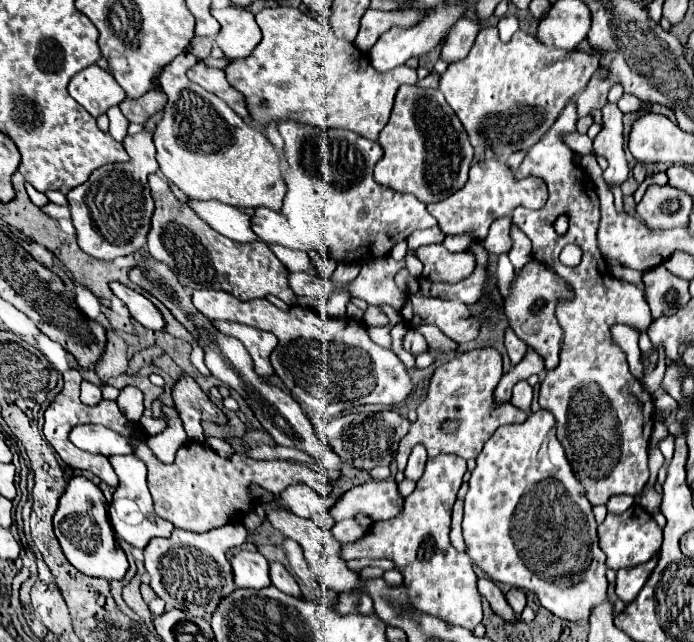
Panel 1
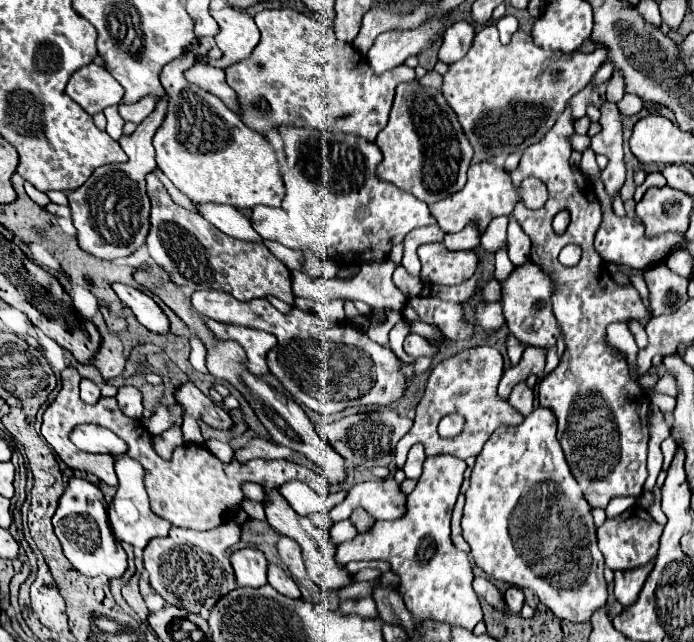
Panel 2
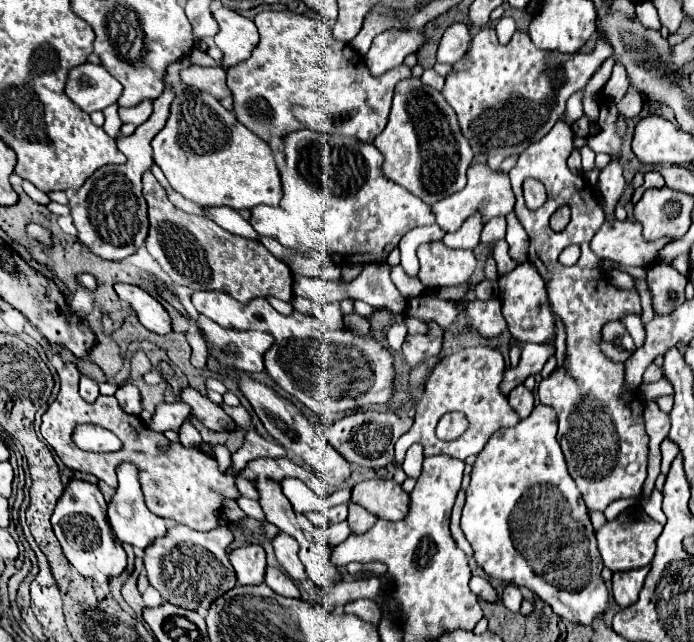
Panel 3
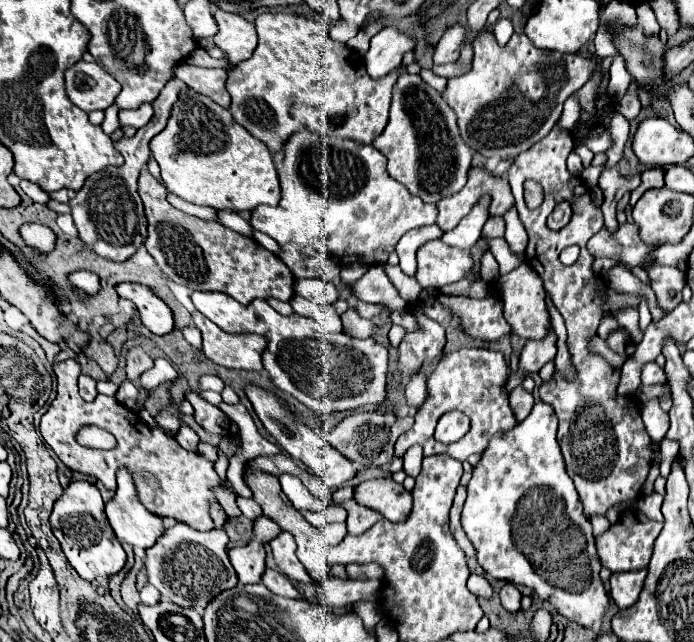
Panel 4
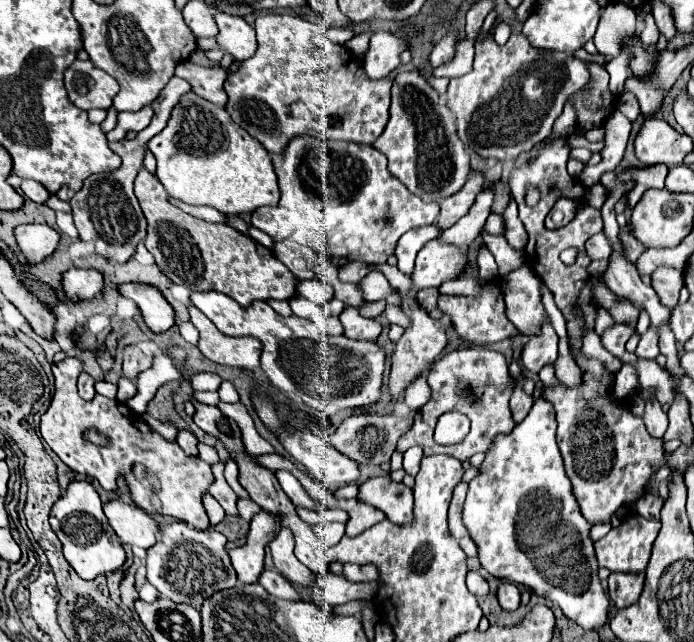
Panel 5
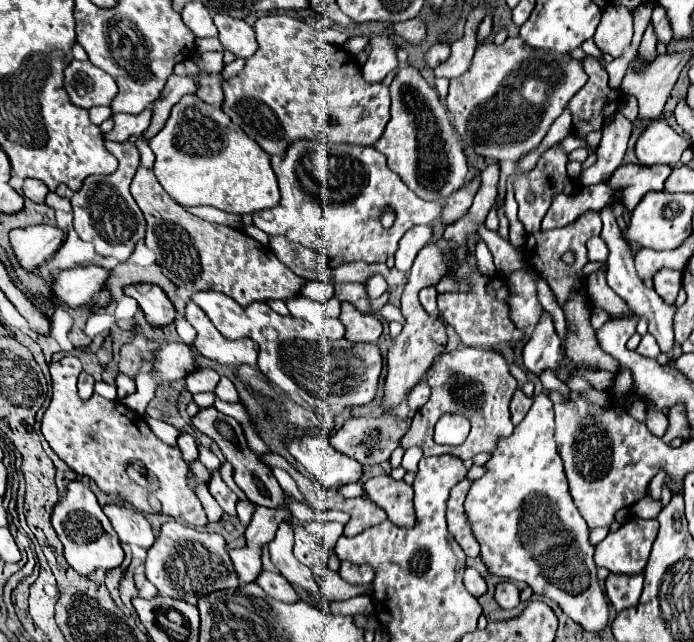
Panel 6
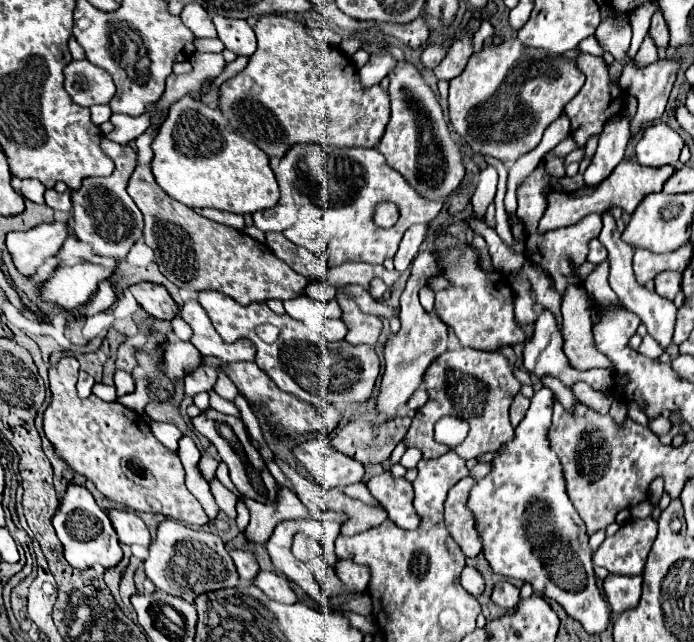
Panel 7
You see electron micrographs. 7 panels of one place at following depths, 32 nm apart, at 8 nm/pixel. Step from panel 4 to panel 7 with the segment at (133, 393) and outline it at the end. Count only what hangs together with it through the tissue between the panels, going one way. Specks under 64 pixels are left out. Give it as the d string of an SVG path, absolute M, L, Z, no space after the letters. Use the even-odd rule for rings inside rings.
M116 370L116 372L114 372L114 384L116 384L118 396L134 392L134 378L132 378L132 374L128 374L128 372L124 372L124 370Z

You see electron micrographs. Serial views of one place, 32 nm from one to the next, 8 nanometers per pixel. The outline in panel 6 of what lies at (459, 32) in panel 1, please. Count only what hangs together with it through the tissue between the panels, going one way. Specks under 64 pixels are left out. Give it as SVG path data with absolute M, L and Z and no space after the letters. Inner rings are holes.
M438 42L438 44L434 44L434 46L424 54L424 60L426 60L426 66L436 68L436 66L438 66L440 62L444 62L448 56L450 56L450 44L448 44L448 42Z

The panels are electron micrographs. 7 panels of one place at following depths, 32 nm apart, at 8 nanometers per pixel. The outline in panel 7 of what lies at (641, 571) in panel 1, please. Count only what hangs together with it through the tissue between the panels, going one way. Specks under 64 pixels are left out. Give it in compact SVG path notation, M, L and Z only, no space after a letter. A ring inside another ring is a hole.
M608 574L602 588L604 588L604 598L612 608L612 614L618 616L624 610L636 608L642 593L642 576Z

